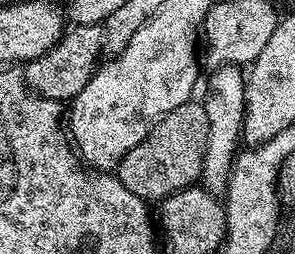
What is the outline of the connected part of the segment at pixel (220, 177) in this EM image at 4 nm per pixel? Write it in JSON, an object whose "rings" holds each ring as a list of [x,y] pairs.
{"rings":[[[238,66],[216,67],[210,72],[207,96],[201,99],[205,113],[209,117],[209,137],[203,154],[201,183],[212,193],[223,193],[227,189],[227,178],[231,175],[231,165],[235,161],[237,148],[241,143],[244,114],[244,72]]]}

